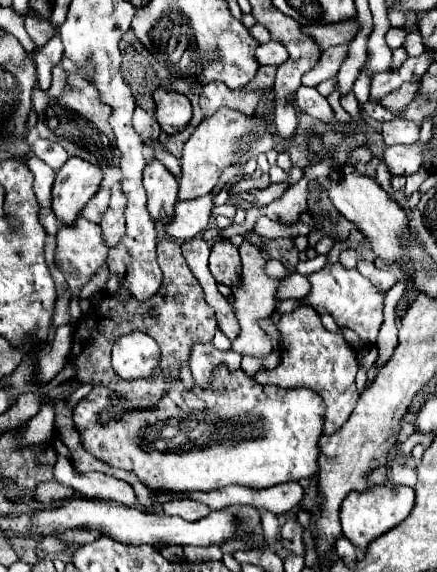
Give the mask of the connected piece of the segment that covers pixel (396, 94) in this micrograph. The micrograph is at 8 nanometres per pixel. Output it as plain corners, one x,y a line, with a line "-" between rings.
404,83
403,87
399,87
397,91
391,91
389,95
385,95
379,101
379,105
383,105
389,111
405,111
405,107
411,103
411,99
419,87
420,83

